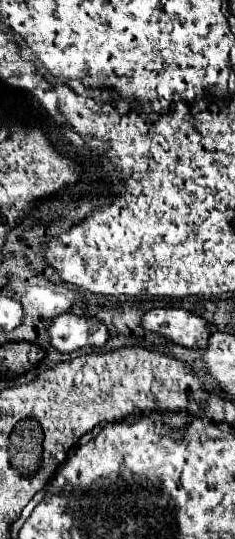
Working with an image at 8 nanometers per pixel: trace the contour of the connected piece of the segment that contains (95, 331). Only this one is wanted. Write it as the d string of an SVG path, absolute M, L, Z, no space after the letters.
M73 313L53 317L45 331L49 343L61 353L71 353L85 345L103 347L109 337L109 331L101 321L95 317L77 317Z

